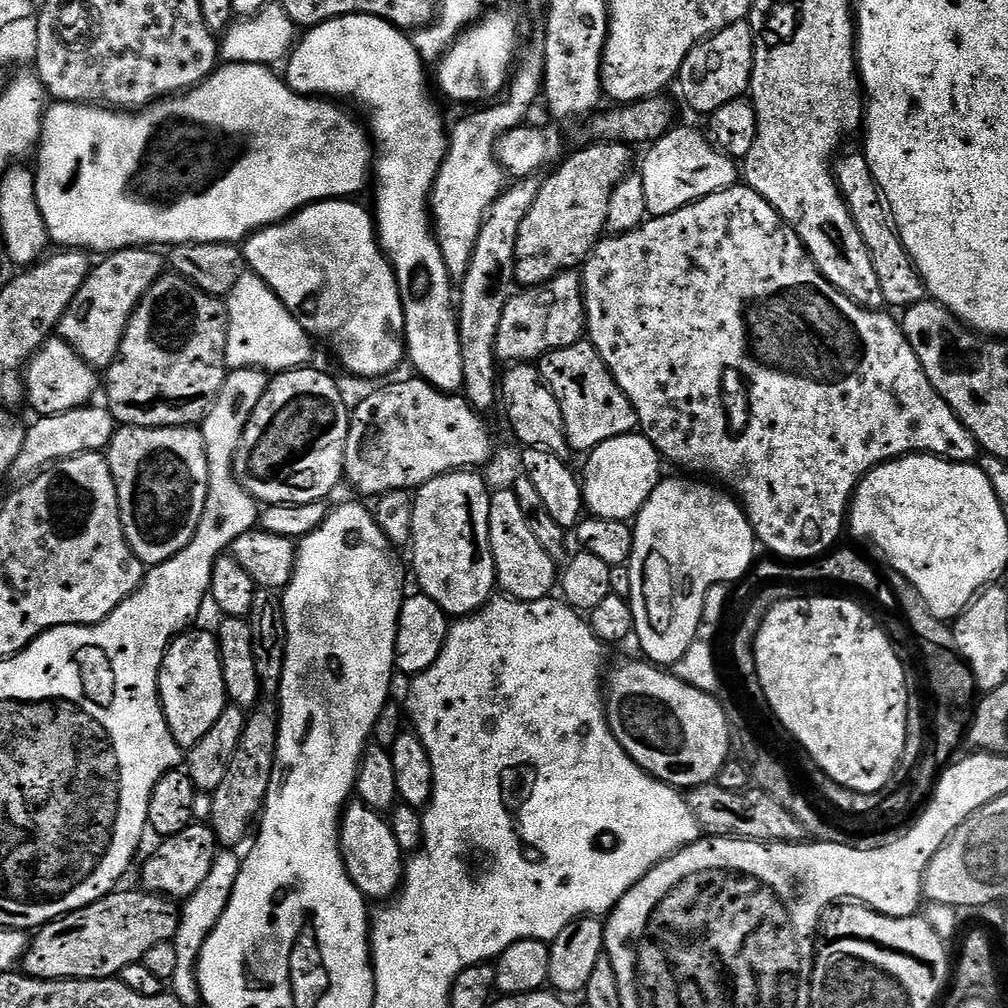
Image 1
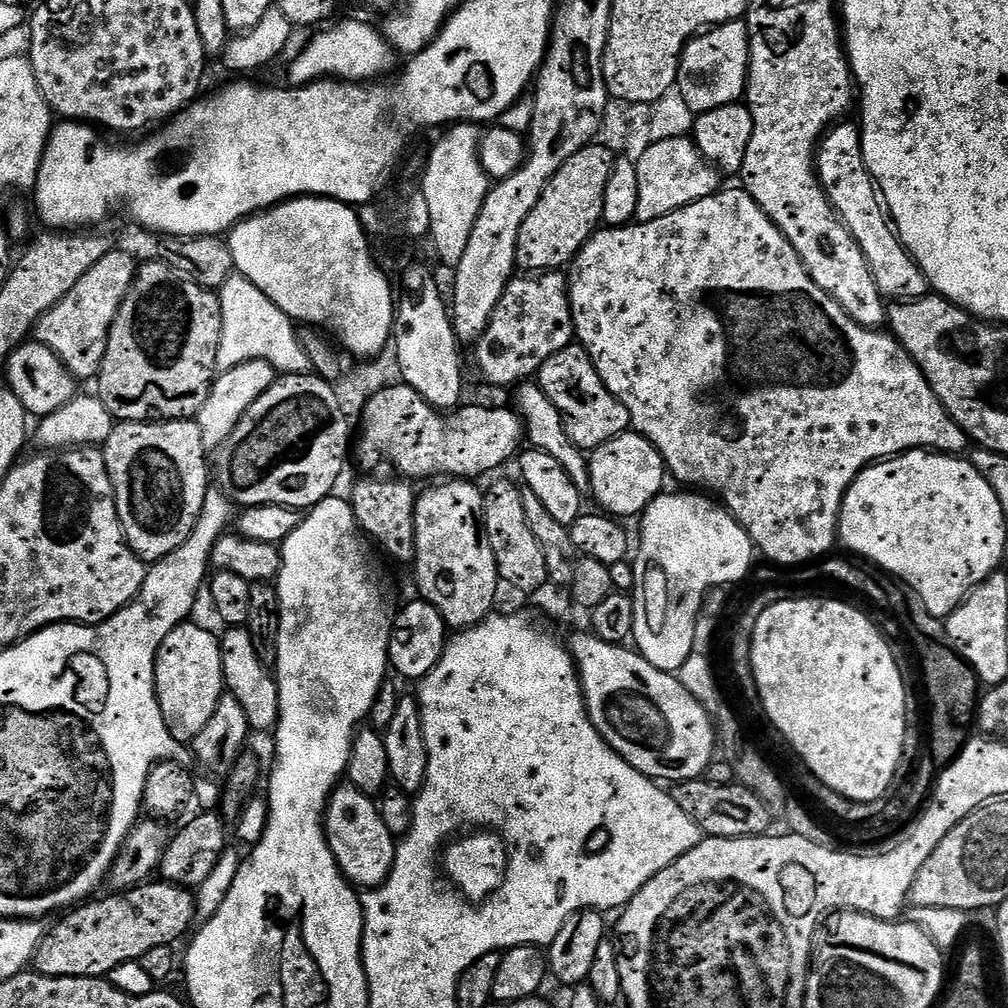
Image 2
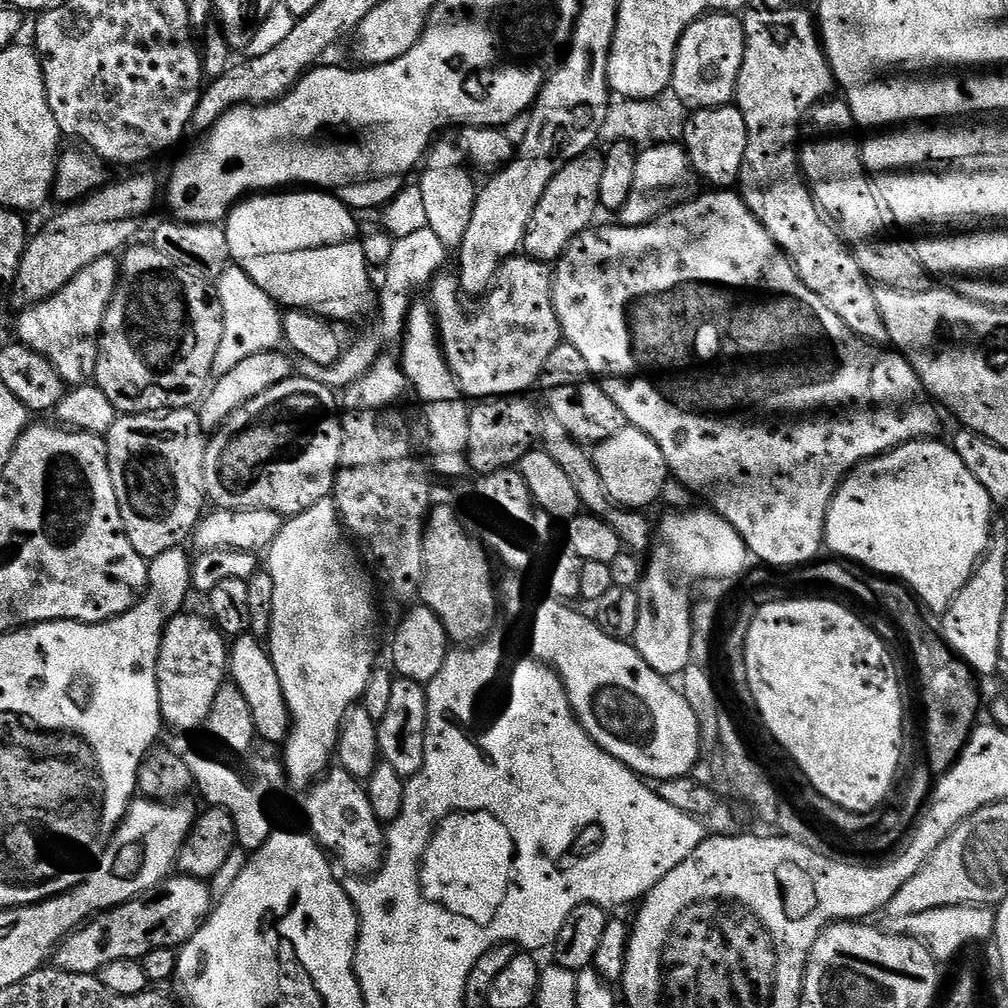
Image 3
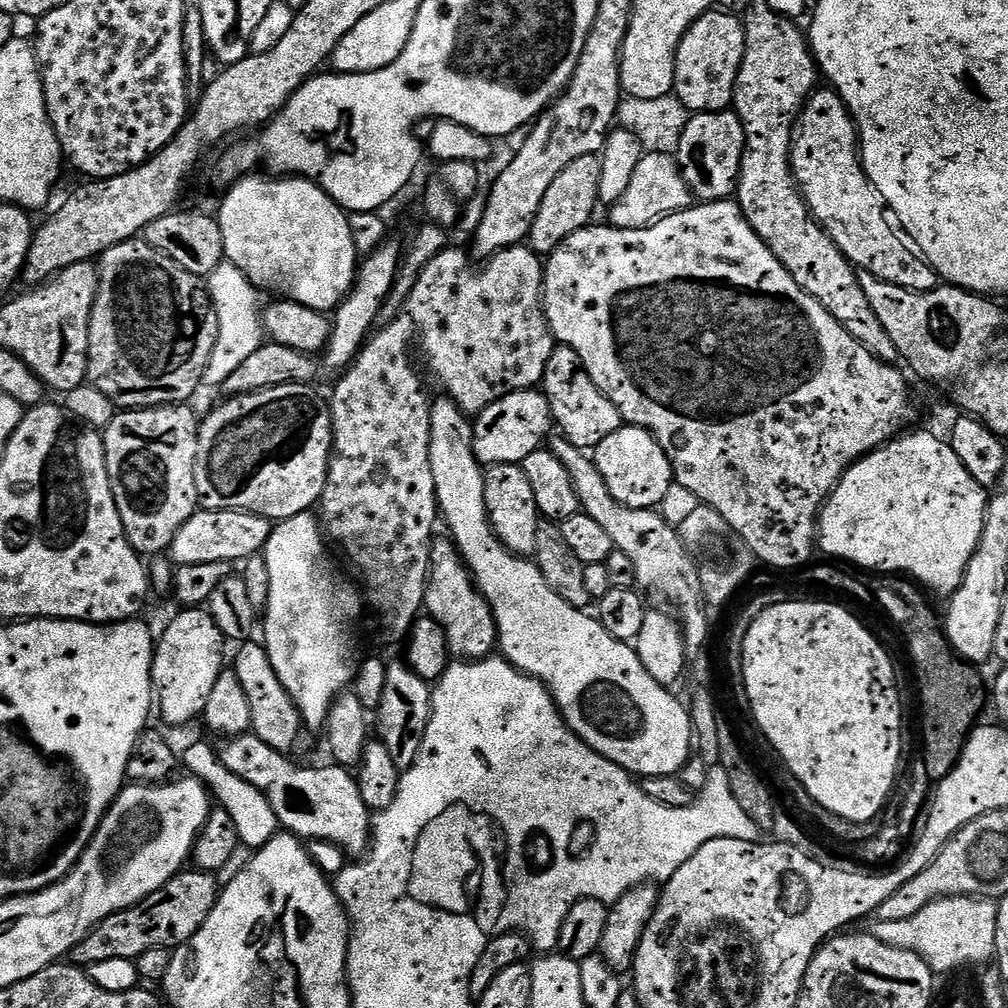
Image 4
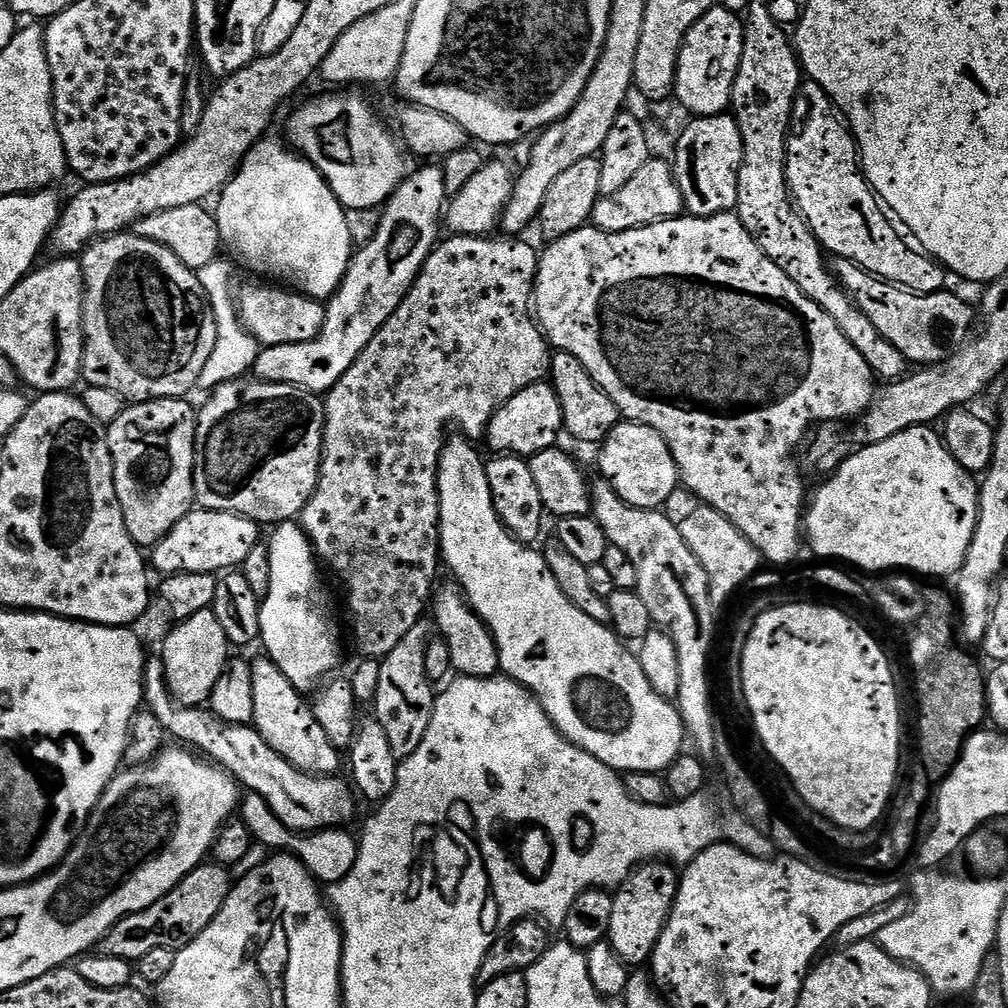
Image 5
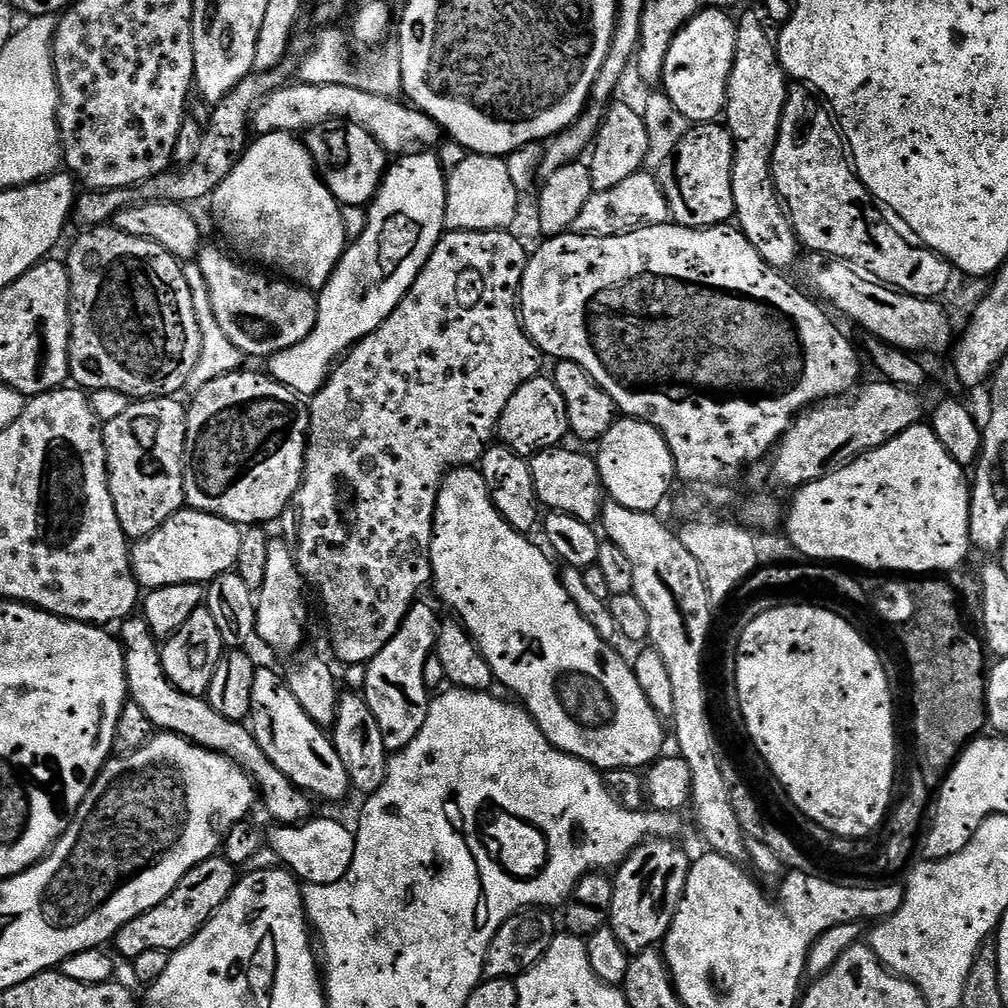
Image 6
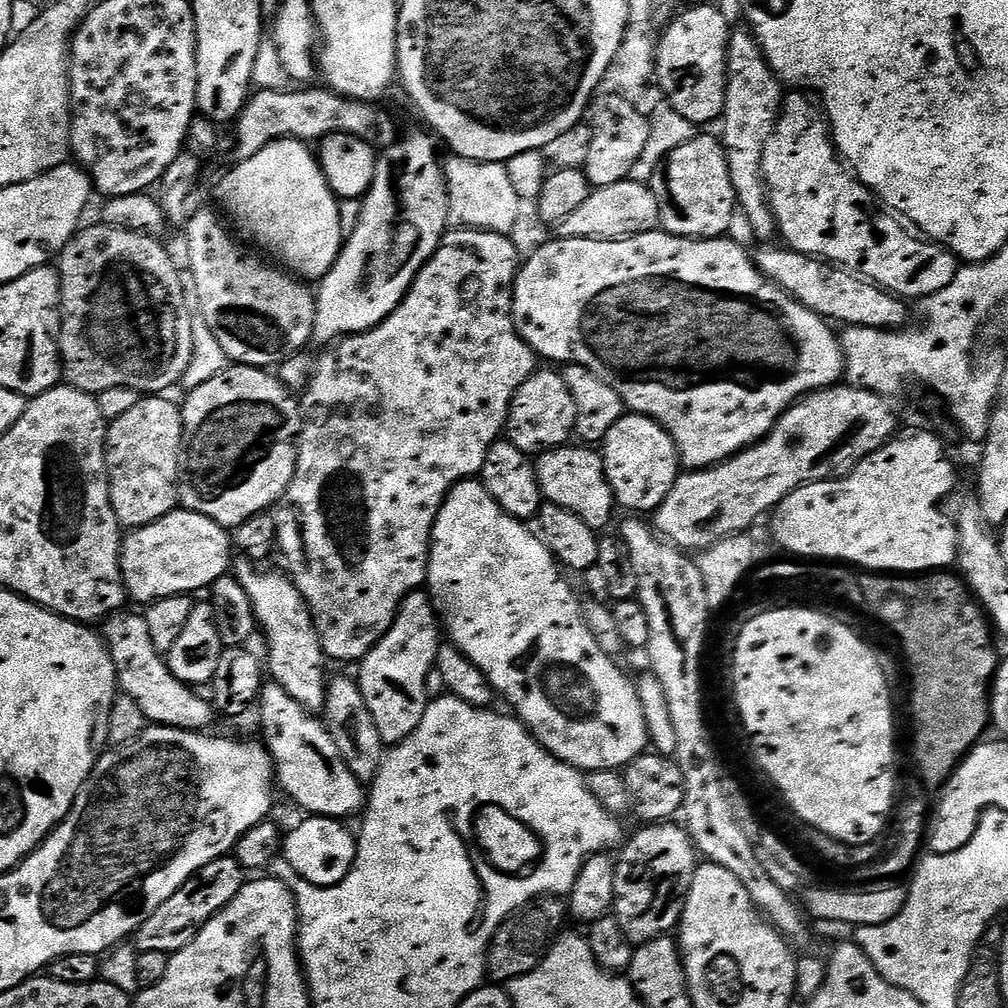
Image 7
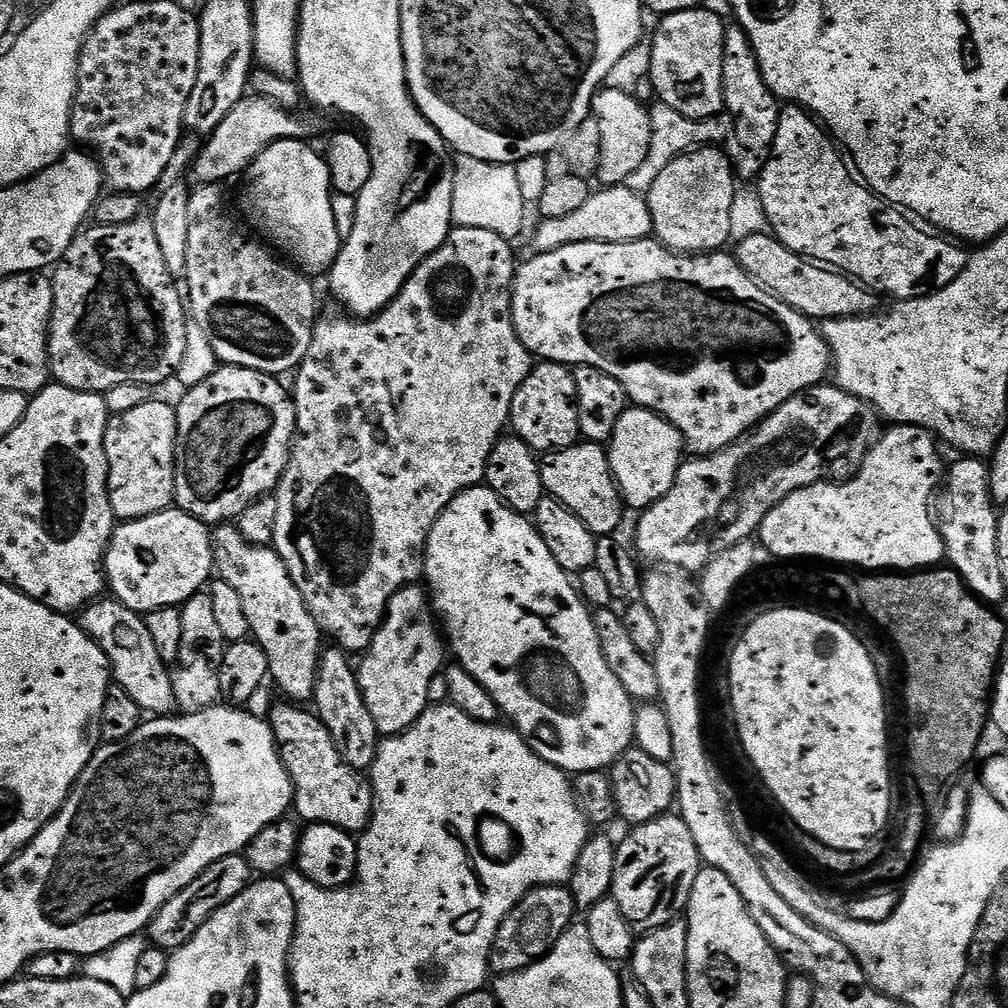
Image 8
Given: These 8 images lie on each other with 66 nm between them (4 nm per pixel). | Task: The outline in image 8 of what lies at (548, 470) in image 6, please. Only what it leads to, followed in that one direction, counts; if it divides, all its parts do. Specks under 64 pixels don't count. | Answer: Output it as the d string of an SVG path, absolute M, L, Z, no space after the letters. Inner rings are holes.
M577 442L569 448L549 452L540 460L540 473L547 495L552 496L562 506L566 506L597 538L619 533L620 523L624 520L626 505L620 497L620 488L612 477L608 453L599 444Z

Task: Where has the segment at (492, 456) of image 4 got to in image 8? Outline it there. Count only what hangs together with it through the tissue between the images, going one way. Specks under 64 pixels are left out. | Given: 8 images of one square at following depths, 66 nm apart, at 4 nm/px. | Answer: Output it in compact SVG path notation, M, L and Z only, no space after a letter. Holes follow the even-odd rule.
M540 362L533 367L531 374L522 382L518 394L514 394L510 428L521 440L525 440L537 454L557 452L560 448L569 448L581 439L578 426L578 406L576 405L576 383L572 377L573 369L567 364Z

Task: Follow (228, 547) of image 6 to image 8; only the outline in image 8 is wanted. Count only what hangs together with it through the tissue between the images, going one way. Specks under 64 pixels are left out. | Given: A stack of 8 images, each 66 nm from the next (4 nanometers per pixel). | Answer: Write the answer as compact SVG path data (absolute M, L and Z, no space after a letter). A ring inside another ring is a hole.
M175 506L146 518L117 523L104 555L103 573L111 595L130 610L147 614L155 608L182 606L213 579L212 532L203 520L194 518Z

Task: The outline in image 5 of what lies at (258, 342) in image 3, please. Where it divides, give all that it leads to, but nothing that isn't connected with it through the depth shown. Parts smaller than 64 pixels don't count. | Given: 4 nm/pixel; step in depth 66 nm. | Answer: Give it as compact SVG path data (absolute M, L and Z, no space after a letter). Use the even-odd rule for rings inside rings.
M217 258L210 262L210 266L202 266L202 270L198 273L200 290L206 297L212 321L216 323L214 350L210 350L210 358L206 358L206 366L202 366L202 374L198 374L196 383L196 388L204 391L204 394L211 393L212 389L231 380L247 377L262 347L236 319L234 288L231 288L233 261L228 260Z

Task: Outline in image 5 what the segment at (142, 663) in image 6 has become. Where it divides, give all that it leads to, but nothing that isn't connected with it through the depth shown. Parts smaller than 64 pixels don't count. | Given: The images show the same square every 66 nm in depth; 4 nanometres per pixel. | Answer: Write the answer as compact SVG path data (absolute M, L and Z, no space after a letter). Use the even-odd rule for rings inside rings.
M159 659L147 661L144 669L144 699L147 711L152 712L158 722L162 722L165 733L171 739L172 736L176 739L173 741L191 746L211 763L223 768L241 789L260 795L279 822L292 833L339 829L355 814L357 797L353 789L347 783L344 785L340 778L300 772L272 749L254 726L228 724L204 706L185 708L177 704L168 692L168 685L164 683L164 666Z

